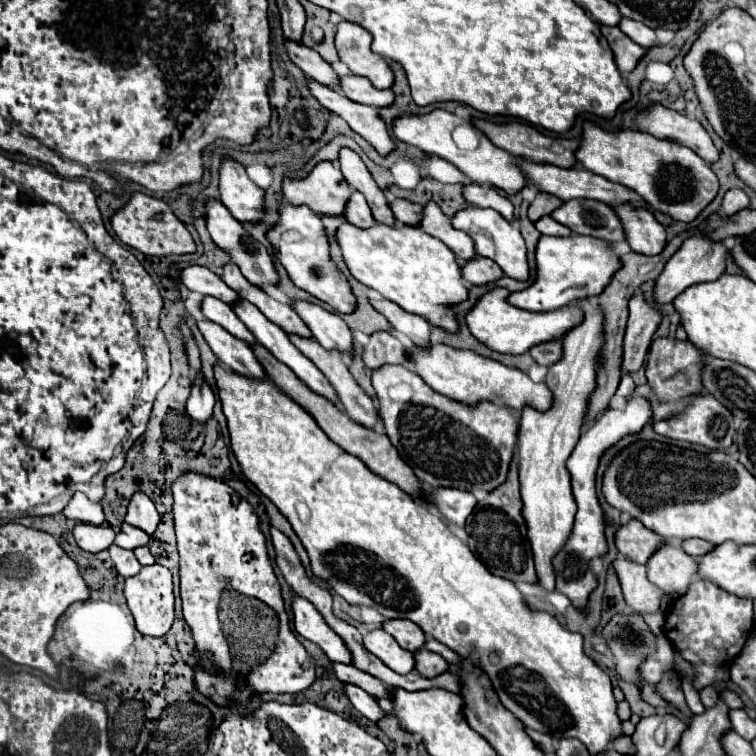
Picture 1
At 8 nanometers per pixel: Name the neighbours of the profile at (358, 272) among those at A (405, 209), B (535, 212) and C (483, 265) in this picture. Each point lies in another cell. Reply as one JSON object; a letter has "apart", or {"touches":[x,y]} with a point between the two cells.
{"A":{"touches":[407,223]},"B":"apart","C":{"touches":[461,276]}}

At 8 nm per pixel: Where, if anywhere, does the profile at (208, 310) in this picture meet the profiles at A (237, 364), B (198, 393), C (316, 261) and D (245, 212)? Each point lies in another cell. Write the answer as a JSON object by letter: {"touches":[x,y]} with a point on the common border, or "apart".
{"A":{"touches":[228,331]},"B":"apart","C":"apart","D":"apart"}

